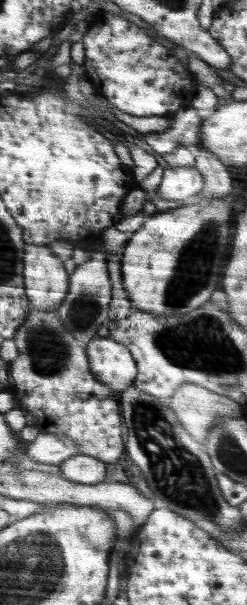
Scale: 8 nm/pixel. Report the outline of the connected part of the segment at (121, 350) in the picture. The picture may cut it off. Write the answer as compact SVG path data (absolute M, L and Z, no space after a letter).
M96 337L87 345L90 368L98 379L121 395L136 379L136 362L126 346L110 337Z

